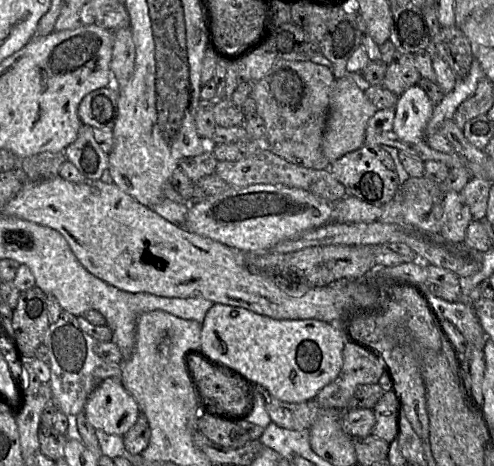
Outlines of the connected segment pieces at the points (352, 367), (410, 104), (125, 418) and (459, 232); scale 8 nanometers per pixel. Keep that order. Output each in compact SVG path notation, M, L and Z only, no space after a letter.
M345 339L342 350L342 368L337 377L324 386L314 397L319 408L348 409L356 388L376 384L385 372L380 356Z
M420 86L408 88L399 96L394 108L392 131L406 143L425 141L425 128L433 107L433 103Z
M111 377L92 391L83 414L95 430L123 436L136 423L140 408L120 379Z
M448 191L444 193L443 208L441 235L453 242L464 241L466 229L473 220L469 206L459 192Z

